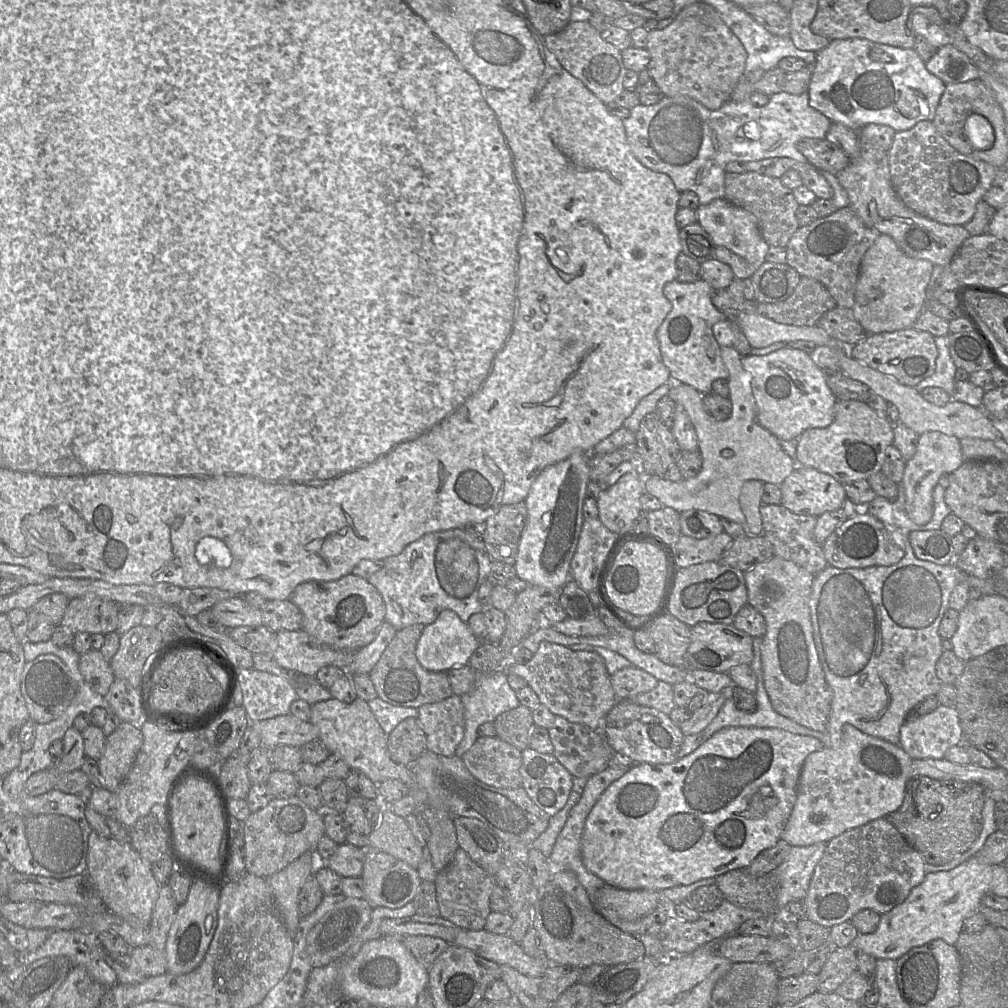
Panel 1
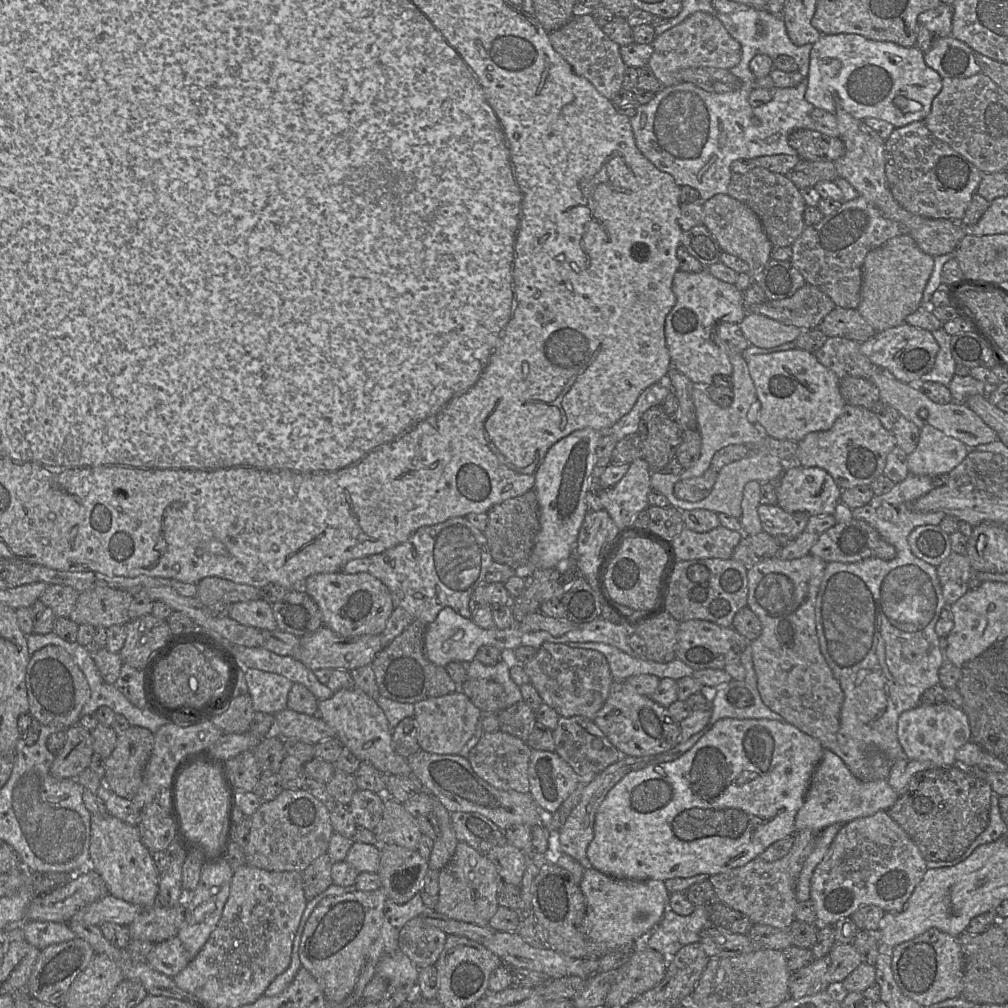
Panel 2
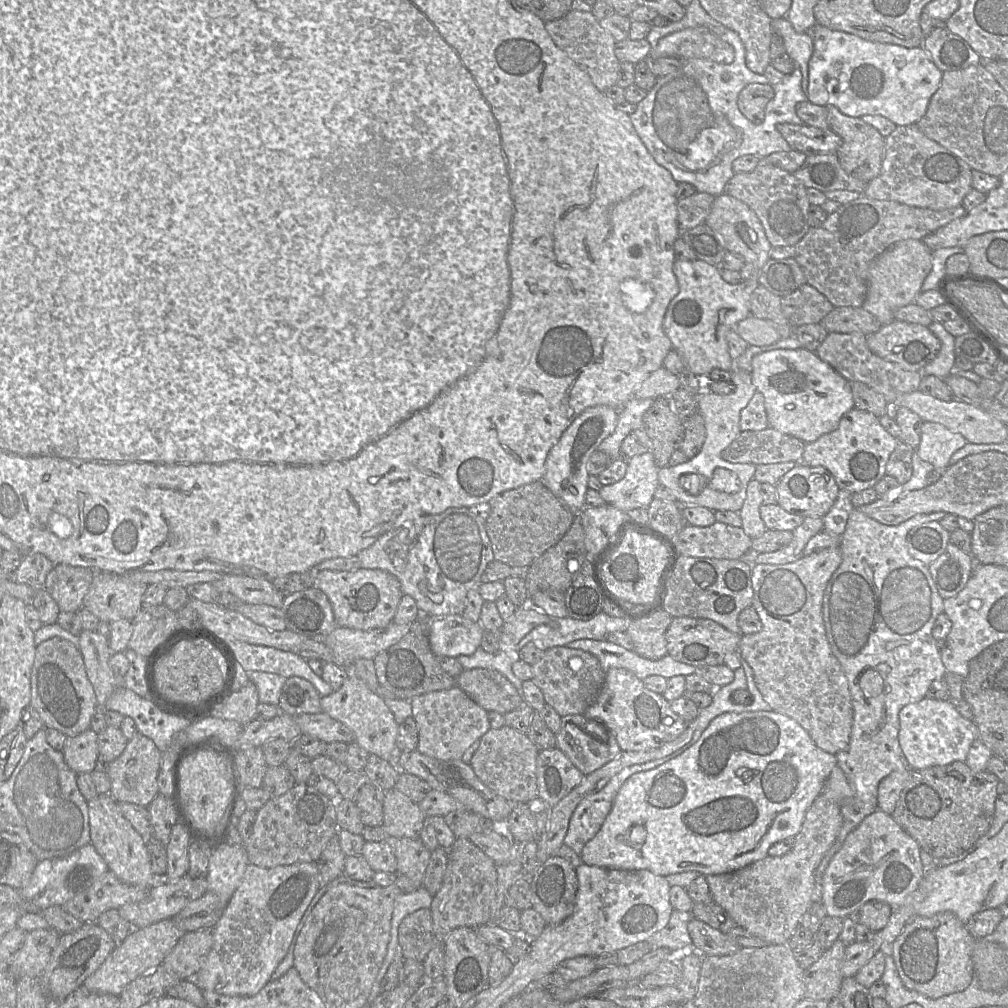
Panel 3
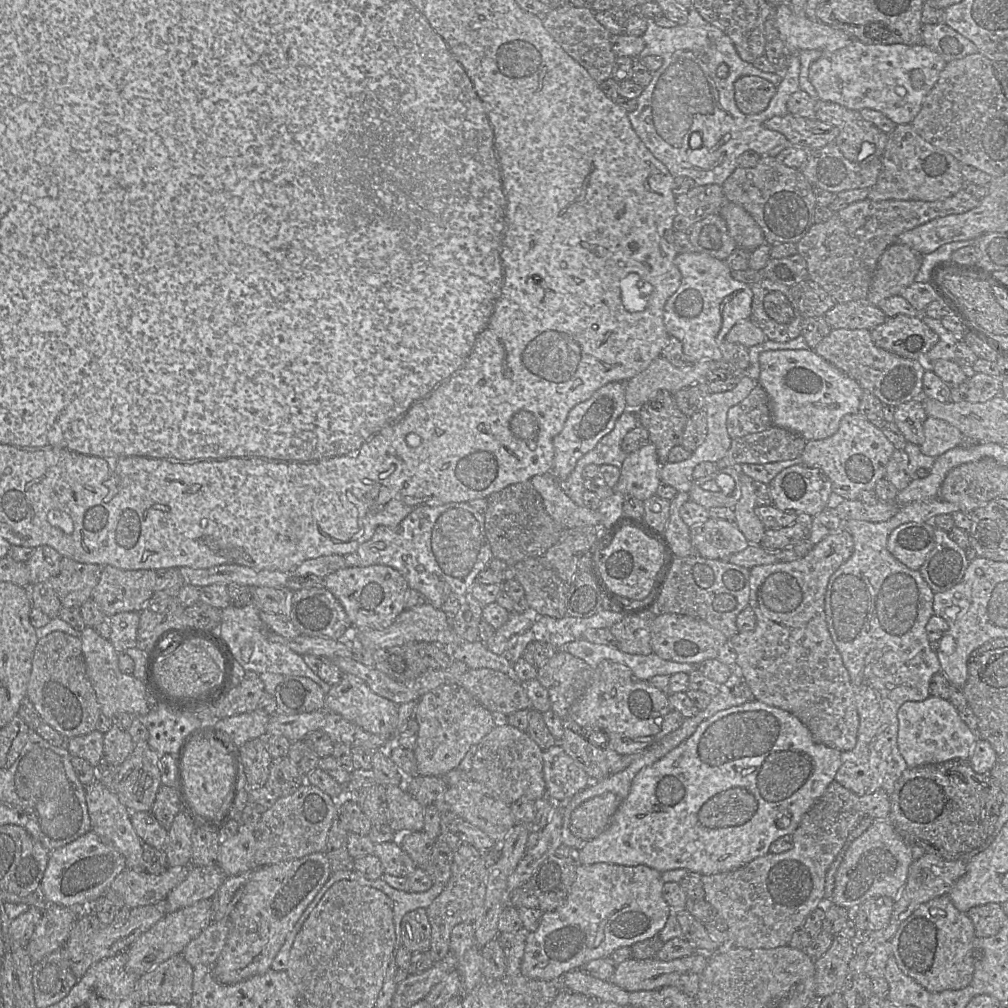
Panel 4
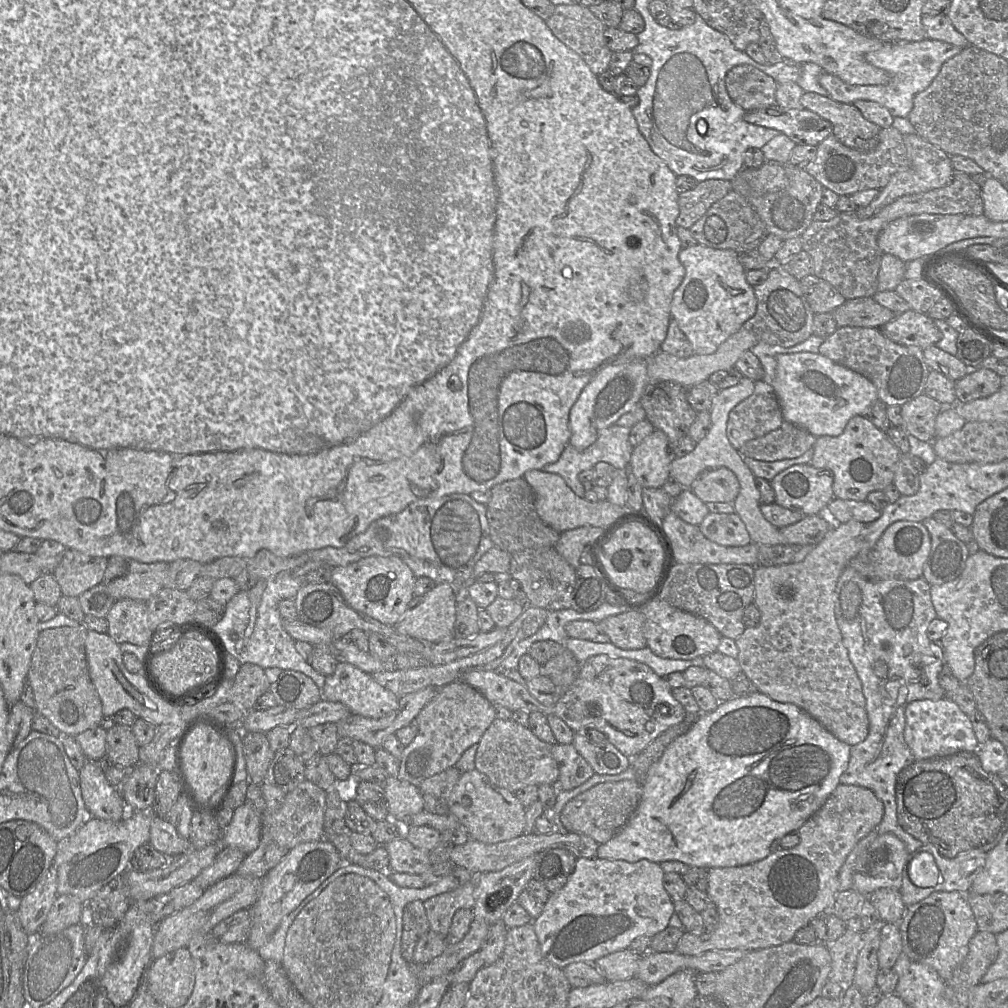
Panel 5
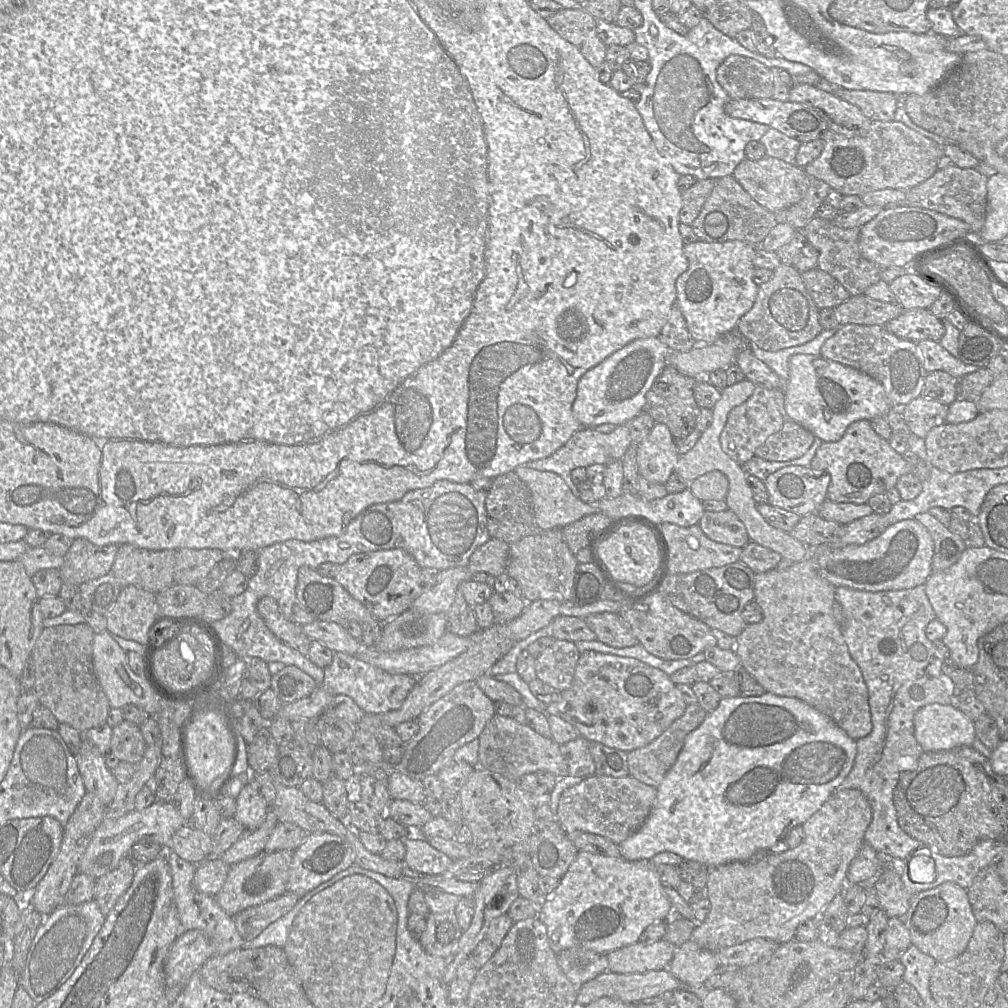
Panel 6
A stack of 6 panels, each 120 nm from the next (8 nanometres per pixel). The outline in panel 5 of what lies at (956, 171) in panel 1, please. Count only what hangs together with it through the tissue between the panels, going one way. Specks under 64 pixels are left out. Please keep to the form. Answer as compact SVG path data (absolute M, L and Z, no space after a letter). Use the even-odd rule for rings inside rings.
M905 134L903 140L907 150L908 168L895 173L868 206L858 207L856 214L860 219L867 219L876 215L884 207L902 196L942 188L952 181L955 171L951 165L951 158L947 153L917 134Z

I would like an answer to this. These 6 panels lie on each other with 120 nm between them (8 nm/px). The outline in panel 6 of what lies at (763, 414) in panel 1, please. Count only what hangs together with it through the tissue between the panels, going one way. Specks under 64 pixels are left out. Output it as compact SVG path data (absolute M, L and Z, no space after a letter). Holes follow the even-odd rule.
M796 354L789 359L789 379L784 391L786 418L801 424L823 442L840 440L851 423L861 419L871 420L878 416L886 416L891 407L883 385L855 368L826 359L821 355Z

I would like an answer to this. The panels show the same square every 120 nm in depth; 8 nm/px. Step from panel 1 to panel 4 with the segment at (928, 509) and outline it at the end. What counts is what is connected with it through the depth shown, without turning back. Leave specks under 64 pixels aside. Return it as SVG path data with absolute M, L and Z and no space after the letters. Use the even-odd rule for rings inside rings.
M928 417L924 422L924 442L920 445L924 455L936 458L958 447L964 439L963 434L949 423Z

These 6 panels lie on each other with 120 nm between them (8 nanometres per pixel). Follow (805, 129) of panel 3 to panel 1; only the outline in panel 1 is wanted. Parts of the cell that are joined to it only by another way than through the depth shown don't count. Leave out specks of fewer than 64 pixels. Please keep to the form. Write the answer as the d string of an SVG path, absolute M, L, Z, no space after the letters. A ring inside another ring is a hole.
M803 138L797 143L797 148L808 163L835 176L850 163L846 153L826 138Z

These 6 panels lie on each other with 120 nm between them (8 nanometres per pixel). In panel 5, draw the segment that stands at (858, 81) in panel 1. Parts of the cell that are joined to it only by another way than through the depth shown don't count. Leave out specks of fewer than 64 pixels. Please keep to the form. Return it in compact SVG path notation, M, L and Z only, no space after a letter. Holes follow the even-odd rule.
M925 38L918 42L886 43L880 50L869 52L865 59L871 65L891 75L892 80L886 85L850 85L839 77L824 72L819 77L820 85L828 92L831 99L853 104L857 100L877 102L887 108L893 117L907 118L913 108L914 97L924 91L949 59L959 54L963 48L943 41Z

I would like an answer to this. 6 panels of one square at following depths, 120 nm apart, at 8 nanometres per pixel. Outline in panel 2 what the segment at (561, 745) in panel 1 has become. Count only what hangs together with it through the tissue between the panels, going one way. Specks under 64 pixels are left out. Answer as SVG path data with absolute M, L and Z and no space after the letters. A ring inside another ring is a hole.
M559 716L558 725L552 732L555 752L567 762L582 780L590 780L622 757L621 752L598 728L594 720L584 716Z

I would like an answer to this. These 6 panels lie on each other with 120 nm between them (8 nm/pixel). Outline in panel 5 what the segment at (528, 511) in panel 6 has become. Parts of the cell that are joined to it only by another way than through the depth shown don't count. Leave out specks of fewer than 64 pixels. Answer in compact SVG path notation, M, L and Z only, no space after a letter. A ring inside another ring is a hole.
M523 477L505 481L490 490L486 516L494 546L509 554L527 549L554 548L560 537L560 533L540 519L535 506L534 491Z

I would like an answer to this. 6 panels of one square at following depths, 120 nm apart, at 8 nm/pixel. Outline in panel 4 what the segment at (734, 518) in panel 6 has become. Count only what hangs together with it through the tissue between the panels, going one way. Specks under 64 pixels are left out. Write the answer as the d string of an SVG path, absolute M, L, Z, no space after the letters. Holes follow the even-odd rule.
M712 517L704 523L690 527L690 537L695 553L708 559L728 561L731 555L745 550L750 544L736 522Z

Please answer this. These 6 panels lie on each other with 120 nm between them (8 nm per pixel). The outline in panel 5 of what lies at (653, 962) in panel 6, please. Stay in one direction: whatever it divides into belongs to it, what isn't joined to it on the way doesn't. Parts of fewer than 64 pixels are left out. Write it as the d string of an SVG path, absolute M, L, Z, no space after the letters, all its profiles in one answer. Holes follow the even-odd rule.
M623 949L595 961L594 966L606 981L619 981L635 977L642 955Z

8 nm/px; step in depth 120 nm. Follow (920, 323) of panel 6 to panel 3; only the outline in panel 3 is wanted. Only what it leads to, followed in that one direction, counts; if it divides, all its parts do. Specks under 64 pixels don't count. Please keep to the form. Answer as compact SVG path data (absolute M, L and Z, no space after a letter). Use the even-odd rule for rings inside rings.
M894 319L879 331L867 335L867 345L880 358L896 363L905 370L919 371L936 357L941 341L927 326Z

